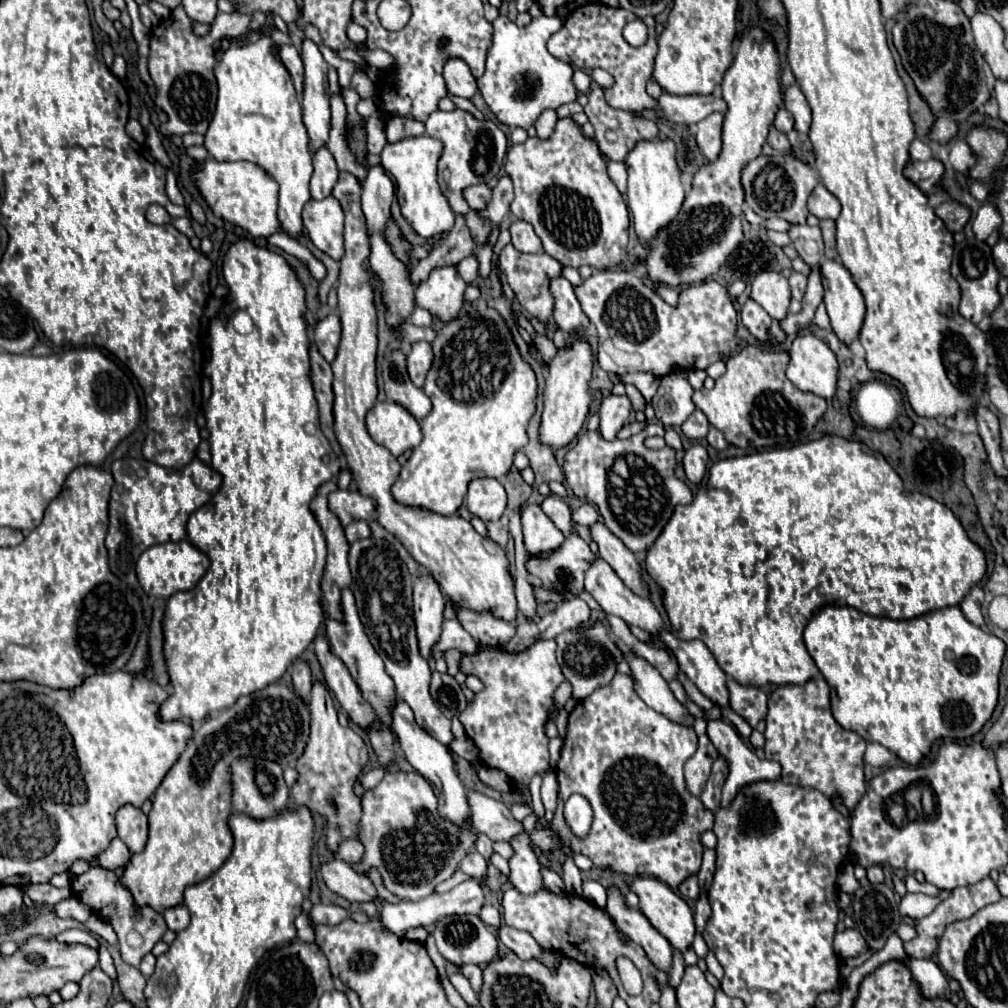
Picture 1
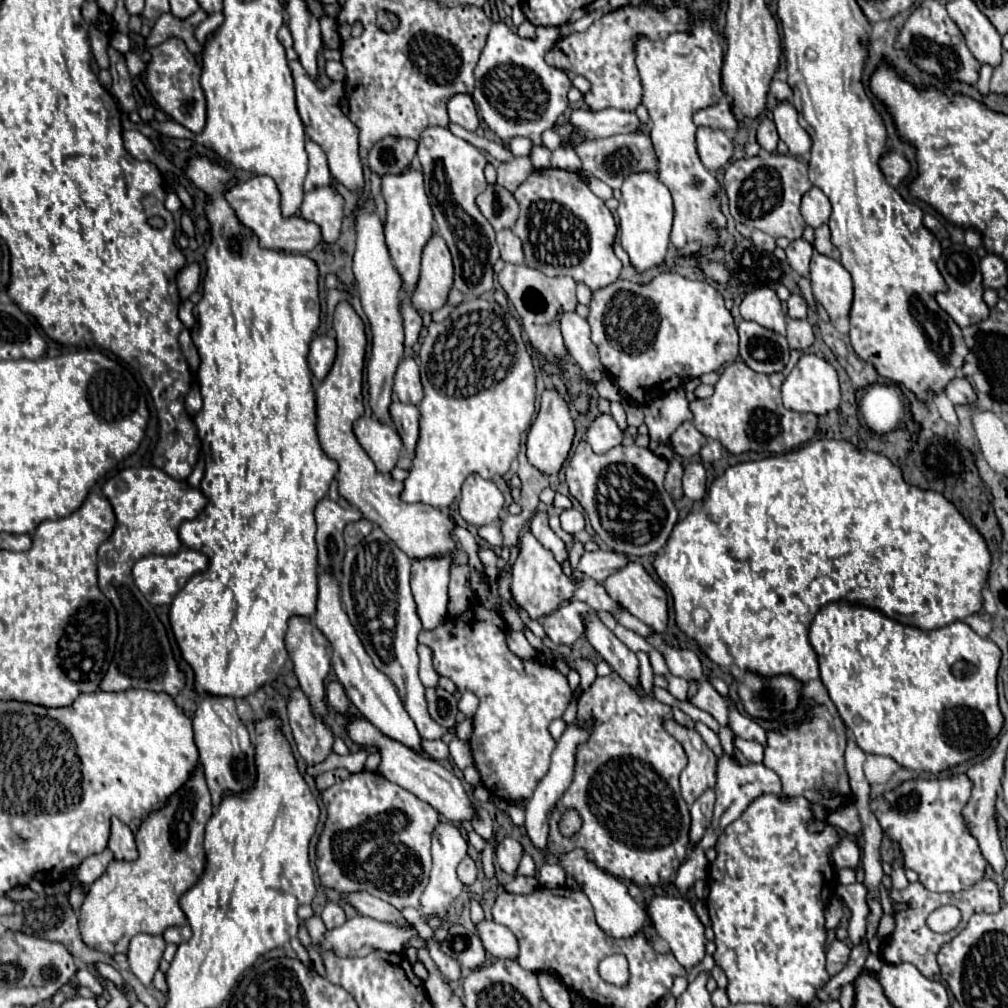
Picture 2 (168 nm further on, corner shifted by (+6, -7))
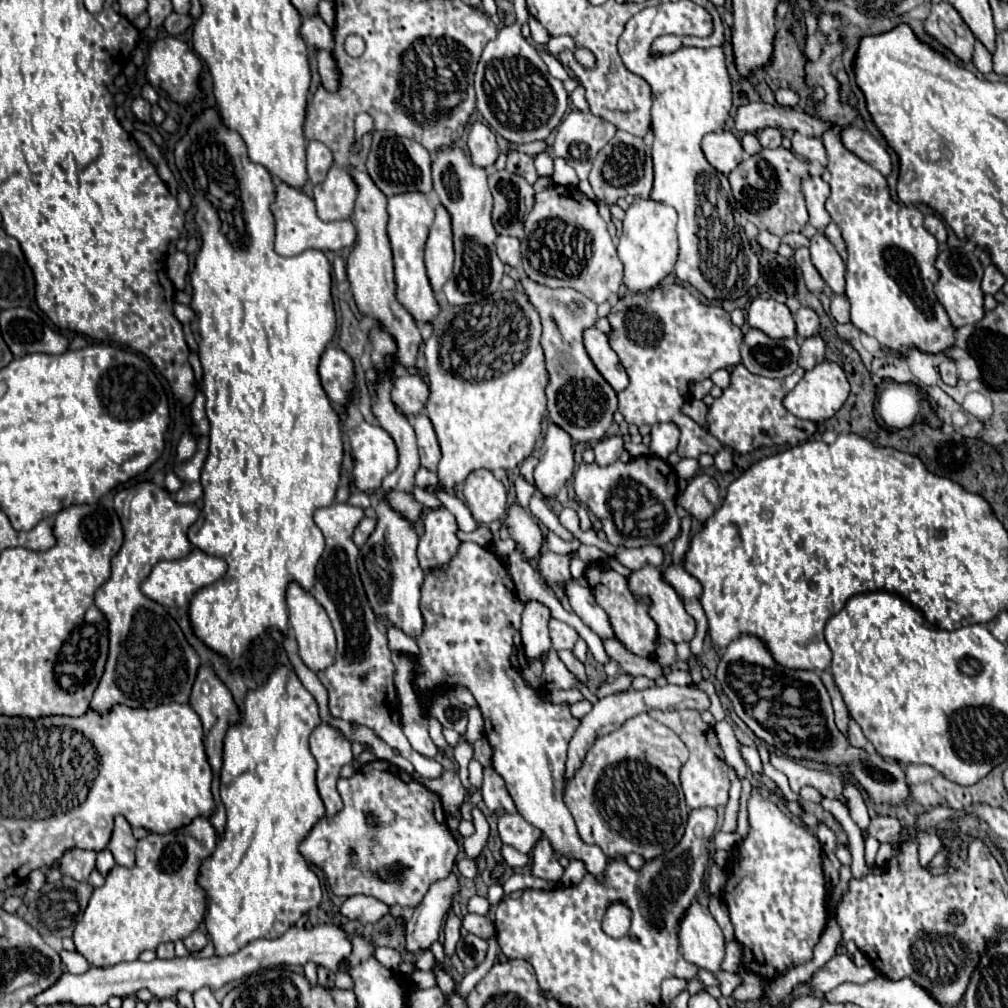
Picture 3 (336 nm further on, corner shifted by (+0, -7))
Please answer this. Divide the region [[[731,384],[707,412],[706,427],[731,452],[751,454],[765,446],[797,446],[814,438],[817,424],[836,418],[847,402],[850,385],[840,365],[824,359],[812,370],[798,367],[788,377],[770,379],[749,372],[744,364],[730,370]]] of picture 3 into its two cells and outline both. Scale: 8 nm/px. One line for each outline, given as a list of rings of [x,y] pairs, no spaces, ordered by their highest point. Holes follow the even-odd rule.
[[[824,359],[823,362],[816,364],[812,370],[805,371],[802,380],[798,381],[798,384],[785,395],[783,406],[790,414],[800,420],[824,424],[827,422],[823,420],[836,418],[840,408],[847,402],[850,390],[846,373],[840,365]]]
[[[742,363],[733,366],[730,387],[723,390],[707,412],[706,427],[710,434],[731,452],[743,454],[751,454],[765,446],[787,444],[793,447],[814,438],[817,423],[800,420],[783,406],[785,395],[802,380],[804,373],[805,370],[799,366],[788,377],[770,379],[750,373]]]

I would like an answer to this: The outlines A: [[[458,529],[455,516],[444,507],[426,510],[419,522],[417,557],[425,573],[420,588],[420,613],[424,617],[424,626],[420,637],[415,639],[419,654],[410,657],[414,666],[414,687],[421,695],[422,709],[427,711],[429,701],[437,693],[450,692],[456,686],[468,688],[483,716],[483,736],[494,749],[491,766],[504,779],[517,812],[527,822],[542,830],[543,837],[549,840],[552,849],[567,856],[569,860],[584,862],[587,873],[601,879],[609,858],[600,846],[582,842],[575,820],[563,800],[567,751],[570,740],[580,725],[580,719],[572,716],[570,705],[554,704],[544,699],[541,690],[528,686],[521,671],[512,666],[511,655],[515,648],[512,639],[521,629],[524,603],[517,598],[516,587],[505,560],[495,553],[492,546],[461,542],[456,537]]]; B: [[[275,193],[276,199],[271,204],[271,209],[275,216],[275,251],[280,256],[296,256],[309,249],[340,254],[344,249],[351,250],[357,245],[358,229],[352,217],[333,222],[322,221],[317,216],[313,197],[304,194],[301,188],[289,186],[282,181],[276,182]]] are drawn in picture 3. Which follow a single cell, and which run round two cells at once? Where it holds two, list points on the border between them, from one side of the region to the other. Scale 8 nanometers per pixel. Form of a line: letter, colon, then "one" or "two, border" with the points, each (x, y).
A: two, border (461, 542), (445, 566), (439, 564), (424, 572)
B: one

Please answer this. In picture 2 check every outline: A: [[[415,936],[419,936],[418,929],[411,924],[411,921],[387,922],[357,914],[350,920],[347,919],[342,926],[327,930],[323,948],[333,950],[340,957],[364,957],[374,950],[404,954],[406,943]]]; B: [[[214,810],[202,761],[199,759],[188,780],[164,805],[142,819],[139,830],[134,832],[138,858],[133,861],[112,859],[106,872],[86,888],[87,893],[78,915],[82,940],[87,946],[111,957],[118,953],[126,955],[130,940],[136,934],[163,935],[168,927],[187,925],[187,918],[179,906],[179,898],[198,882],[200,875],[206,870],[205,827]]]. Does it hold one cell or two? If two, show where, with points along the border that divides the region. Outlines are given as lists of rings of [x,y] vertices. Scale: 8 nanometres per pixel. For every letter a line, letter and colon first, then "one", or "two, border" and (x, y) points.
A: one
B: one

